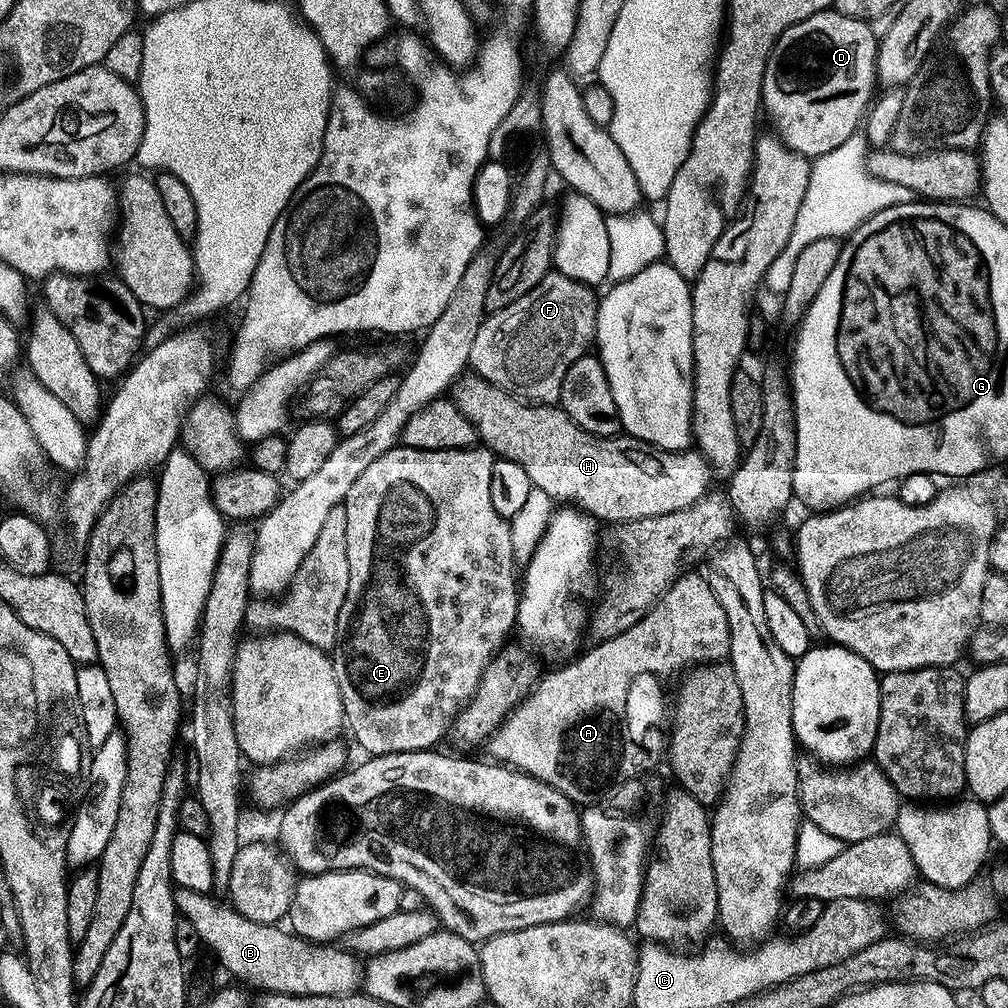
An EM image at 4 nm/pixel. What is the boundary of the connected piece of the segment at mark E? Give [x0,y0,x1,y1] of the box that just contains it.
[330,446,520,756]

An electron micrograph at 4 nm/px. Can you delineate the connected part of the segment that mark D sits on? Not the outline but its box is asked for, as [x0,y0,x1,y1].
[760,10,878,158]

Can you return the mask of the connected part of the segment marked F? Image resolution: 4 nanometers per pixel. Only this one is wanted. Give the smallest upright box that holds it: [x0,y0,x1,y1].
[468,270,598,405]

